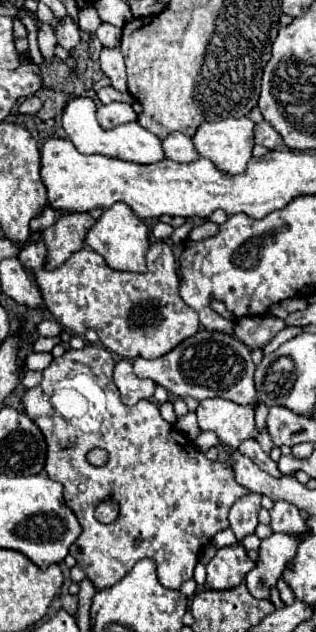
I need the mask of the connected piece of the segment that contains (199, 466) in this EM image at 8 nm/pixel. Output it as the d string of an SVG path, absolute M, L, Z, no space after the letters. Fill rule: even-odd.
M85 345L81 351L67 349L65 355L53 359L43 371L43 381L25 391L23 407L47 439L47 475L63 485L63 499L67 507L75 511L83 529L79 539L69 547L69 553L77 559L77 565L87 573L87 579L95 585L95 589L101 591L115 585L137 561L145 557L157 563L157 579L163 587L179 589L185 581L193 579L193 569L199 561L203 543L211 541L217 531L229 527L227 513L231 505L249 491L235 481L231 465L209 461L191 439L161 417L159 407L153 401L139 401L135 407L123 405L119 391L115 391L111 381L113 365L115 361L105 347ZM91 449L107 451L109 457L103 467L95 467L87 461L87 453ZM111 497L121 503L119 517L111 525L101 525L93 517L95 505L97 501ZM139 537L141 547L135 543Z

